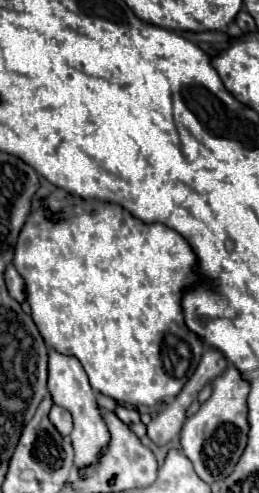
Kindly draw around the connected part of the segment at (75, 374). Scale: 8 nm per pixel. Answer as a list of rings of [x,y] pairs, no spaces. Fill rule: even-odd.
[[[48,348],[48,394],[56,406],[62,406],[72,414],[74,428],[70,432],[70,440],[76,454],[74,464],[88,466],[100,456],[102,448],[108,444],[108,426],[100,416],[100,410],[96,406],[96,396],[88,384],[88,376],[84,374],[84,368],[80,366],[80,362],[52,348]]]

